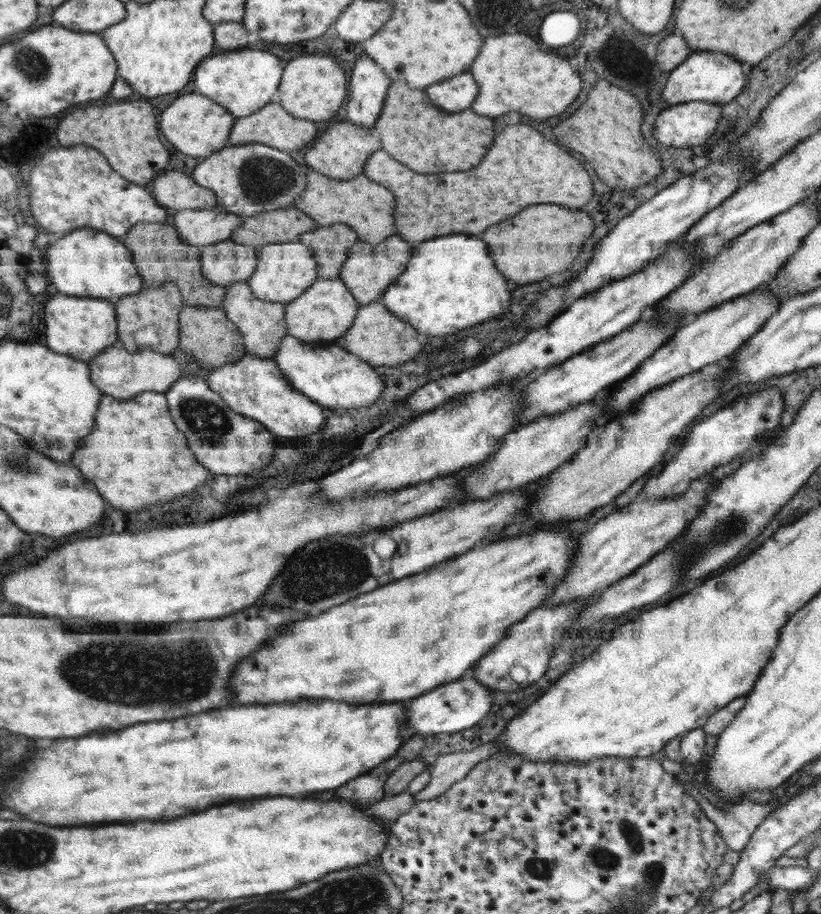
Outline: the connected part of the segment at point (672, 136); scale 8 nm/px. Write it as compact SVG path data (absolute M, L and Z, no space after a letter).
M695 101L668 106L656 117L654 138L674 148L704 144L720 122L721 105Z

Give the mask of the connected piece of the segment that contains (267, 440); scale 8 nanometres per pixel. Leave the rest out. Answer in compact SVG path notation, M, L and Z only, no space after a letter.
M182 376L171 384L165 395L174 424L186 436L188 448L215 476L262 472L272 462L276 436L261 422L232 411L204 379Z

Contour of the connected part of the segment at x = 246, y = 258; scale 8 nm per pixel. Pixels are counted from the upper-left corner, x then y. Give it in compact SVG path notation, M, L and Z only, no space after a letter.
M231 239L218 242L222 244L234 244L230 246L218 246L216 250L222 250L220 254L212 256L214 244L204 246L201 249L201 273L213 284L224 286L225 288L234 285L238 281L248 281L252 273L256 271L257 254L254 252L254 246L244 245L236 246Z

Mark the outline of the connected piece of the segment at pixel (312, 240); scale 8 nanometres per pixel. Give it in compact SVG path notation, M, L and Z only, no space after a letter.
M339 222L331 226L319 226L312 232L305 232L299 238L302 244L313 250L320 279L338 279L340 269L356 244L357 232L347 224Z

